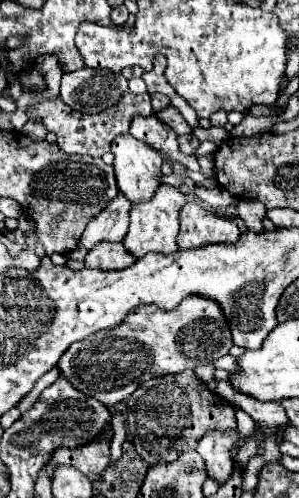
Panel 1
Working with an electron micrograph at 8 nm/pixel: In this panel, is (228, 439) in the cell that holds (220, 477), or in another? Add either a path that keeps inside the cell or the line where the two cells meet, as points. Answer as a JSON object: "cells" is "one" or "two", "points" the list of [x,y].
{"cells":"one","points":[[215,467]]}

